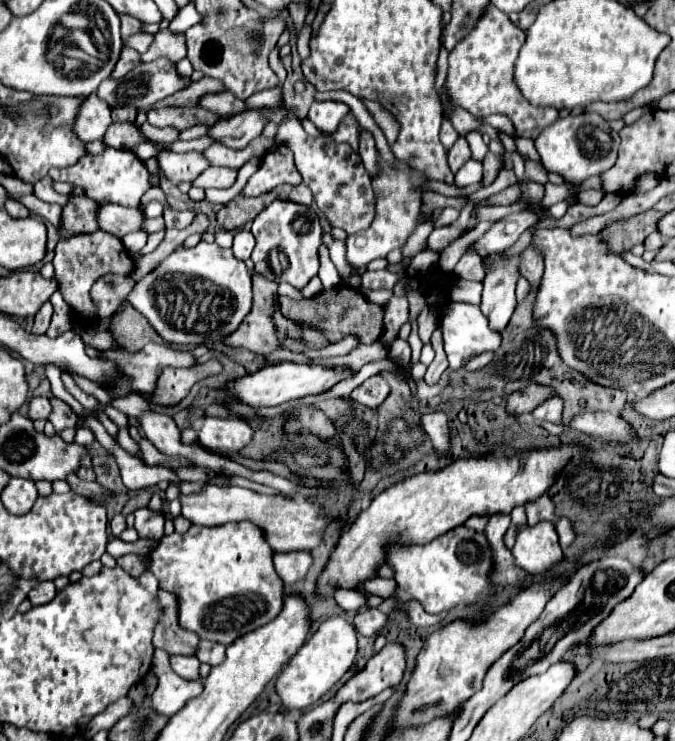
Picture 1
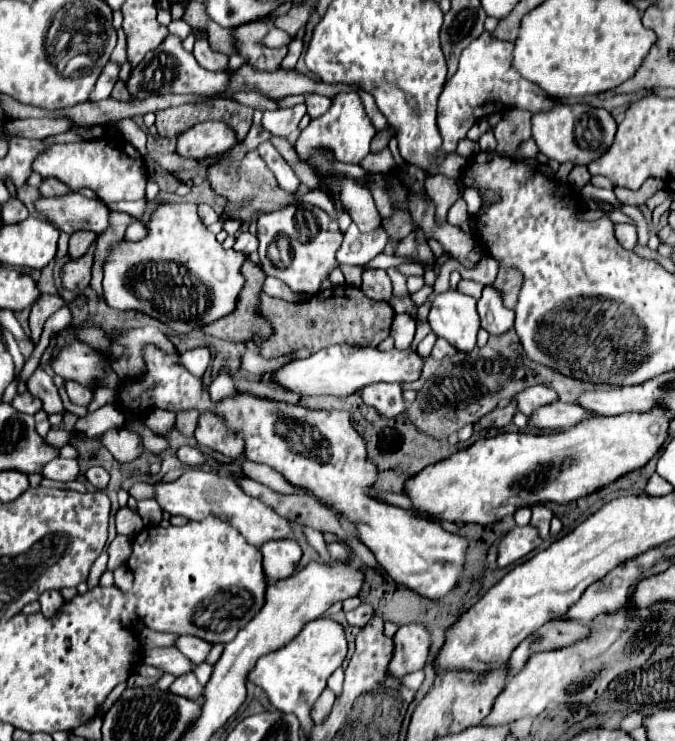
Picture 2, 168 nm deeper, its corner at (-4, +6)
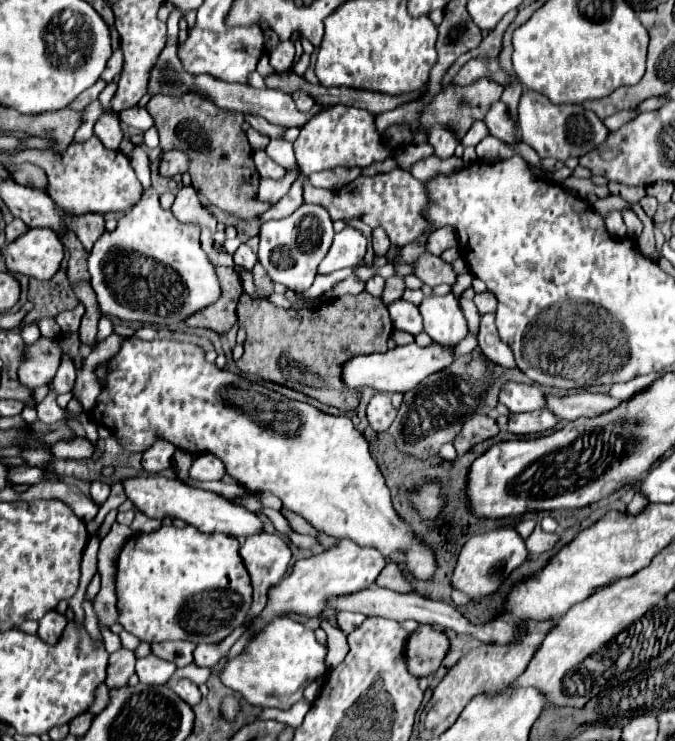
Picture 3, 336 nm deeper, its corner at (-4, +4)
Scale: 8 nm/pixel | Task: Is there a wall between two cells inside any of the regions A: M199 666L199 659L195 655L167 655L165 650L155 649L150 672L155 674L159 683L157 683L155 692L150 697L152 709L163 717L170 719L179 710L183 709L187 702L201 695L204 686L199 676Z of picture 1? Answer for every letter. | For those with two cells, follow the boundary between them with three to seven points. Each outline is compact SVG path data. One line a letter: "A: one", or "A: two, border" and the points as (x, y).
A: two, border (169, 655), (170, 667), (179, 676), (187, 679), (199, 679)

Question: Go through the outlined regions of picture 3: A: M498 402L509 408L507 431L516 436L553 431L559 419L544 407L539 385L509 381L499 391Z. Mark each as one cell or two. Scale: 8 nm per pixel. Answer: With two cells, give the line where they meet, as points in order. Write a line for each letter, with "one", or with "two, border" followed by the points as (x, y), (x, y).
A: two, border (544, 407), (527, 411), (510, 414)

